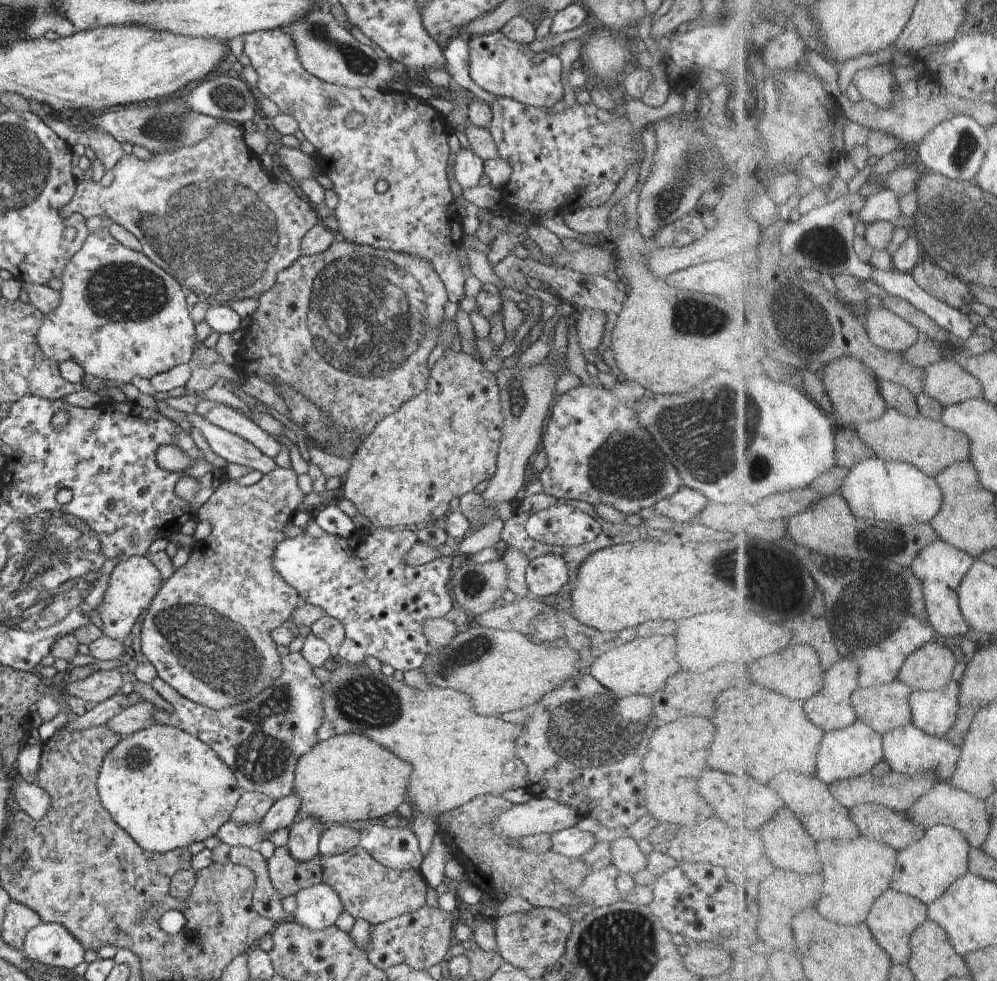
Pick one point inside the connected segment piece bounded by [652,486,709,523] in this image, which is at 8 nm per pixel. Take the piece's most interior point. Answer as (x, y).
(681, 507)

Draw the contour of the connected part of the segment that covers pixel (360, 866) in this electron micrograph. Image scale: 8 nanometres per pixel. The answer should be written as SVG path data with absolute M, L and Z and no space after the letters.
M360 845L323 861L323 882L338 893L343 910L356 920L364 919L375 925L392 917L411 913L426 905L427 882L416 869L393 869L380 864Z

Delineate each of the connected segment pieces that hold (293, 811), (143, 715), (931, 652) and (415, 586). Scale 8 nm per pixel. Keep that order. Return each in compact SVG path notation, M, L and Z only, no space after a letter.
M294 792L278 799L265 814L261 828L265 835L278 829L288 829L301 816L301 800Z
M137 702L126 707L121 713L115 714L106 725L122 738L126 738L135 732L154 726L156 712L152 702Z
M934 640L910 656L900 679L910 683L915 690L937 691L953 681L960 660L961 656L954 654L952 648Z
M370 527L361 530L355 530L352 535L348 538L342 538L330 533L324 533L321 537L314 538L308 534L298 535L295 538L285 538L273 552L273 567L276 571L282 575L282 578L293 586L299 595L305 600L309 605L314 605L320 607L326 614L334 617L342 623L345 630L345 637L342 644L339 646L338 659L342 662L356 664L364 664L366 658L378 658L380 662L387 662L395 668L395 670L400 670L400 672L409 671L410 669L420 669L423 666L423 662L427 657L429 648L429 641L423 631L423 626L428 619L438 619L440 617L446 616L448 611L455 606L452 594L447 588L447 584L450 576L449 570L452 564L452 559L447 556L440 556L433 561L427 562L426 564L421 564L418 566L409 565L405 561L405 556L408 551L416 544L420 542L417 539L417 534L415 531L398 530L394 527Z

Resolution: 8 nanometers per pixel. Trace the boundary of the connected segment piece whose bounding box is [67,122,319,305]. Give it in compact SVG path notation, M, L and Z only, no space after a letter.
M219 122L214 125L212 132L198 144L189 144L180 147L178 150L169 153L154 153L150 161L140 161L136 155L125 154L113 168L115 179L109 187L101 186L100 183L82 181L77 184L76 192L67 206L67 211L78 213L85 219L90 216L109 216L113 222L120 224L138 238L143 246L143 253L149 257L158 268L165 269L174 277L174 280L181 284L181 287L188 294L197 293L201 299L209 300L210 305L226 305L229 301L247 299L248 297L259 297L263 292L270 290L275 283L276 275L292 266L301 254L301 242L304 235L319 222L319 216L314 206L307 200L298 196L296 190L290 185L289 178L278 178L271 175L264 169L259 156L246 146L243 134L236 126Z

